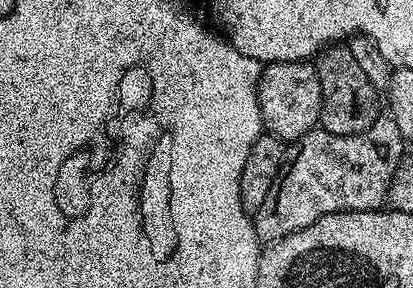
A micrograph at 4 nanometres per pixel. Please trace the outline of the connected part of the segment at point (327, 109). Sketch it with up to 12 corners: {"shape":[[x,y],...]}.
{"shape":[[346,44],[316,55],[321,129],[363,134],[380,91]]}

